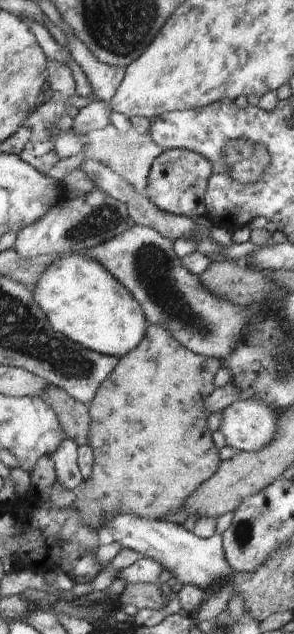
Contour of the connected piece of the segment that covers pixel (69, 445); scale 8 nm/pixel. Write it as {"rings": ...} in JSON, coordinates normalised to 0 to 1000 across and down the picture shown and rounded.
{"rings":[[[238,691],[214,692],[177,716],[190,757],[221,774],[259,774],[289,757],[265,733],[265,702]]]}

